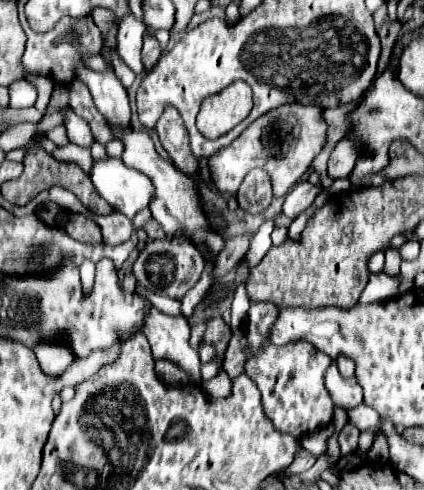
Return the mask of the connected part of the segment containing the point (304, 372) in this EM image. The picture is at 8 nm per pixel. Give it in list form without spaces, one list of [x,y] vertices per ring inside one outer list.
[[[250,301],[246,339],[252,349],[252,357],[248,359],[244,371],[248,377],[254,377],[254,383],[258,385],[264,399],[262,403],[266,415],[274,421],[274,427],[300,439],[320,427],[326,427],[332,421],[334,401],[324,387],[324,377],[332,365],[332,357],[318,351],[308,341],[290,341],[280,347],[274,345],[270,341],[270,331],[278,319],[278,313],[280,309],[270,301]]]

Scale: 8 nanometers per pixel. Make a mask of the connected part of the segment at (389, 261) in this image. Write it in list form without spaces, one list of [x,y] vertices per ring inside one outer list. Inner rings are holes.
[[[390,247],[390,249],[386,249],[384,253],[386,253],[386,267],[384,267],[384,271],[386,271],[388,275],[392,275],[392,273],[398,273],[398,269],[400,269],[400,263],[402,263],[400,251]]]

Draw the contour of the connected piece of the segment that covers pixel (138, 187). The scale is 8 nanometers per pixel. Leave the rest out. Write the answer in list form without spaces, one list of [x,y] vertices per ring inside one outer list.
[[[120,157],[96,159],[90,179],[98,193],[128,219],[150,207],[154,199],[154,183],[142,171],[126,167]]]

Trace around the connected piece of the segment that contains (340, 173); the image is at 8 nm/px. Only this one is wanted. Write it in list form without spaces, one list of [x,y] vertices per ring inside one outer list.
[[[342,139],[336,143],[334,151],[330,153],[328,161],[328,175],[332,179],[338,177],[348,177],[356,161],[356,145],[350,139]]]

